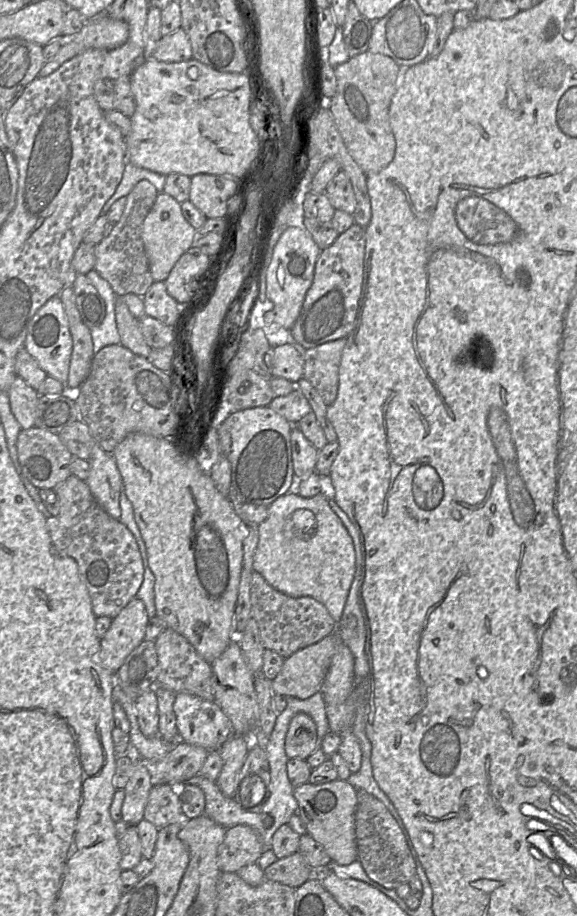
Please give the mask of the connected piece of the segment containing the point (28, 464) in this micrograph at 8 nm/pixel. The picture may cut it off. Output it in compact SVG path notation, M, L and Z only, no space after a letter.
M36 426L21 429L16 447L22 473L38 489L54 489L72 474L73 455L56 434Z

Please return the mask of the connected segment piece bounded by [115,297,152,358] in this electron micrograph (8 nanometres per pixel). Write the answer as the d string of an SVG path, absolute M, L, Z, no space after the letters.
M116 297L115 301L115 318L121 338L120 344L134 354L147 358L152 348L146 343L140 331L138 319L129 312L120 297Z

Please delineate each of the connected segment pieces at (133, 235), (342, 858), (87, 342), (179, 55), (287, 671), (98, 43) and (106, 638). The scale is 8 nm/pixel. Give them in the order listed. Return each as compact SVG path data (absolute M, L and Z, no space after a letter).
M148 180L139 181L126 196L126 206L120 220L108 236L95 245L94 270L110 284L117 296L133 293L143 297L154 282L141 233L143 222L157 195L158 191Z
M336 779L320 785L309 782L294 787L298 814L306 825L308 834L320 843L332 861L349 865L358 858L356 844L357 789L347 780Z
M64 287L58 296L63 304L72 337L72 354L66 387L69 390L77 390L91 369L94 356L92 337L90 330L81 320L72 287Z
M180 27L168 35L161 36L151 58L168 63L192 59L192 46L186 32Z
M333 632L286 658L280 673L272 680L273 693L308 699L321 692L337 646L338 635Z
M106 13L87 20L75 35L63 40L57 54L48 60L38 76L46 77L71 58L89 49L111 50L122 46L129 37L129 26Z
M134 597L112 619L110 628L100 639L100 663L116 673L126 657L144 640L148 620L143 601Z

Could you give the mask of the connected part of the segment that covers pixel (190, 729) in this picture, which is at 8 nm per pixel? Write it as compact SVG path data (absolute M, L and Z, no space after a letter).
M177 693L174 711L179 739L188 744L220 750L233 735L230 720L214 701Z

